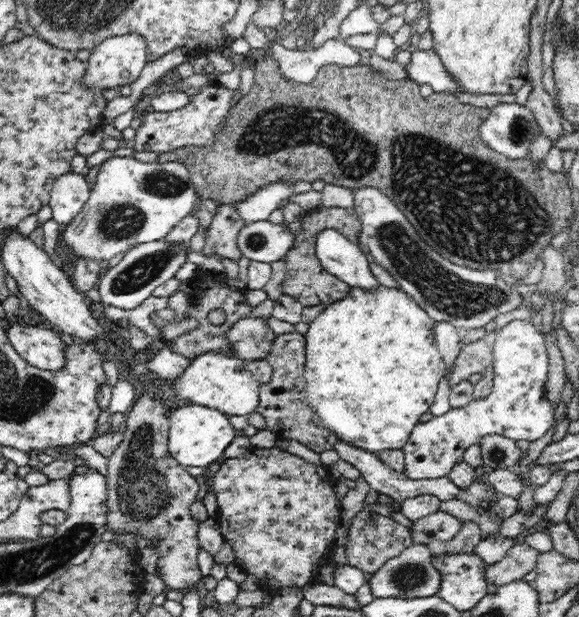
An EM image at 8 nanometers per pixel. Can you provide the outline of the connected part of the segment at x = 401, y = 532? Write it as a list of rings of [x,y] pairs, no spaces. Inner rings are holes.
[[[364,508],[351,519],[347,543],[344,547],[346,557],[352,567],[356,567],[364,573],[376,573],[388,559],[398,557],[404,549],[414,543],[409,528],[398,524],[390,517]]]

